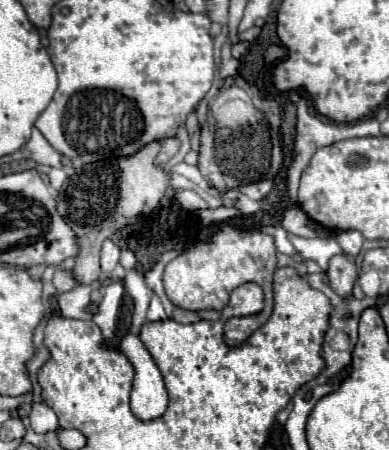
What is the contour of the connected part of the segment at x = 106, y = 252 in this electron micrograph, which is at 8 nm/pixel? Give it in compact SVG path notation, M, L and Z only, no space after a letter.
M110 239L104 241L104 245L102 245L102 265L104 265L104 271L112 271L118 265L118 257L120 257L118 245L114 245Z

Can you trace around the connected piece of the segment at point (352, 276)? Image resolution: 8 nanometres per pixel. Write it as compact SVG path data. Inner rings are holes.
M336 255L330 259L330 267L326 271L330 279L330 287L340 295L340 297L350 297L354 281L358 277L358 267L346 257L346 255Z

